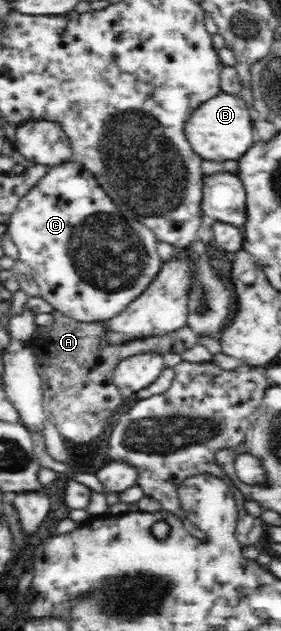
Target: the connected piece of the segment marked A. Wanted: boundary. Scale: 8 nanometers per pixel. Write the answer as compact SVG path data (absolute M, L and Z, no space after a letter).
M54 309L52 325L40 327L36 335L24 342L30 349L34 366L41 377L44 393L44 409L52 425L64 439L86 443L101 435L108 427L107 420L115 408L125 401L121 388L114 384L113 369L122 357L141 350L158 349L182 353L198 343L199 334L186 325L168 333L144 334L112 340L112 325L109 321L82 322Z

